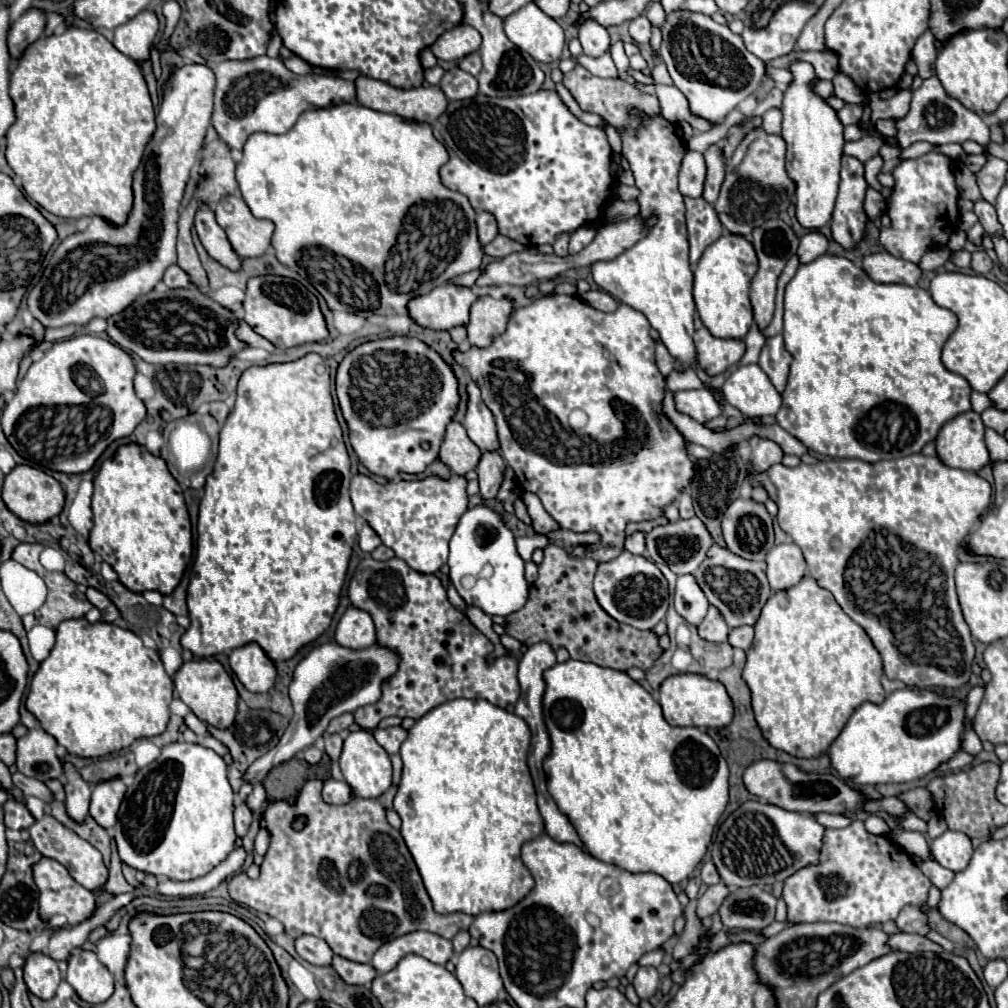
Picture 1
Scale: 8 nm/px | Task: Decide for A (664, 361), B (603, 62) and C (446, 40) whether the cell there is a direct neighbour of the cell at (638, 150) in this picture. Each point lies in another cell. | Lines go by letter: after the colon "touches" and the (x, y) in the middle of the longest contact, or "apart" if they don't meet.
A: touches (669, 353)
B: apart
C: apart

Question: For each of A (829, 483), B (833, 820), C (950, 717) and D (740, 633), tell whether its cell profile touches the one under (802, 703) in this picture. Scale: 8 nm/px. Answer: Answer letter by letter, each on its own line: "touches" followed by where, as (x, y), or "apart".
A: touches (851, 618)
B: apart
C: touches (851, 714)
D: touches (752, 639)

